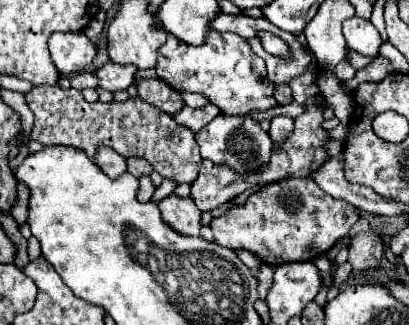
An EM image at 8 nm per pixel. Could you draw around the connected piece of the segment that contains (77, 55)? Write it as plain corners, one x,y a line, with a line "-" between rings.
53,33
49,37
51,59
61,75
81,73
95,57
95,45
85,33

